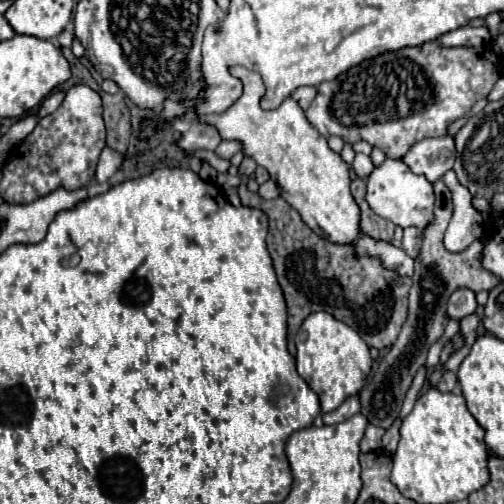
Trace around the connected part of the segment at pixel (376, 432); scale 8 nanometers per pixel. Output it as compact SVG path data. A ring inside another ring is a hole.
M369 424L360 443L361 452L367 453L380 449L382 436L385 431L385 429Z

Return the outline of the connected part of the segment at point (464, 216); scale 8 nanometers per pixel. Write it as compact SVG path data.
M450 169L442 179L452 191L452 203L454 203L454 215L444 235L444 247L452 253L460 253L474 239L484 235L484 221L480 213L472 207L470 191L458 183L456 173Z

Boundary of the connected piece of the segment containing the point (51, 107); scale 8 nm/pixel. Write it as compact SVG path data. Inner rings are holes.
M56 91L56 93L52 93L52 95L48 95L46 99L44 99L44 103L40 105L40 117L46 117L46 115L50 115L50 113L54 113L58 107L60 107L60 103L64 101L64 93L62 91Z

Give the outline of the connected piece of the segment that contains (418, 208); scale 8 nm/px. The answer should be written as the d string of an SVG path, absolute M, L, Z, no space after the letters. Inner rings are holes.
M386 159L380 167L376 167L370 173L366 201L376 215L380 215L404 229L406 227L424 229L424 225L428 225L428 221L432 221L432 209L434 209L432 183L426 177L412 173L408 169L408 165L404 165L402 159Z

